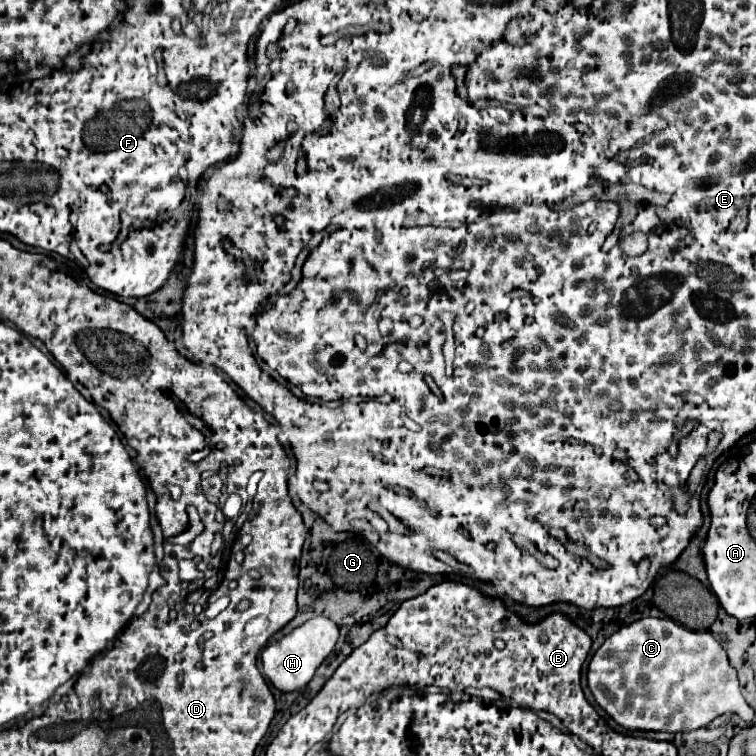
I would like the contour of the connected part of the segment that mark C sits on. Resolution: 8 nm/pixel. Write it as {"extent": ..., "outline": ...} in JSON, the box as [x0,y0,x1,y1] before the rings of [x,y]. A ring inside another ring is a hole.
{"extent":[588,618,750,732],"outline":[[[640,618],[612,634],[592,656],[588,666],[588,686],[596,702],[624,728],[688,732],[706,726],[720,714],[750,710],[738,686],[736,670],[730,666],[724,648],[710,632],[696,632],[670,618]]]}

